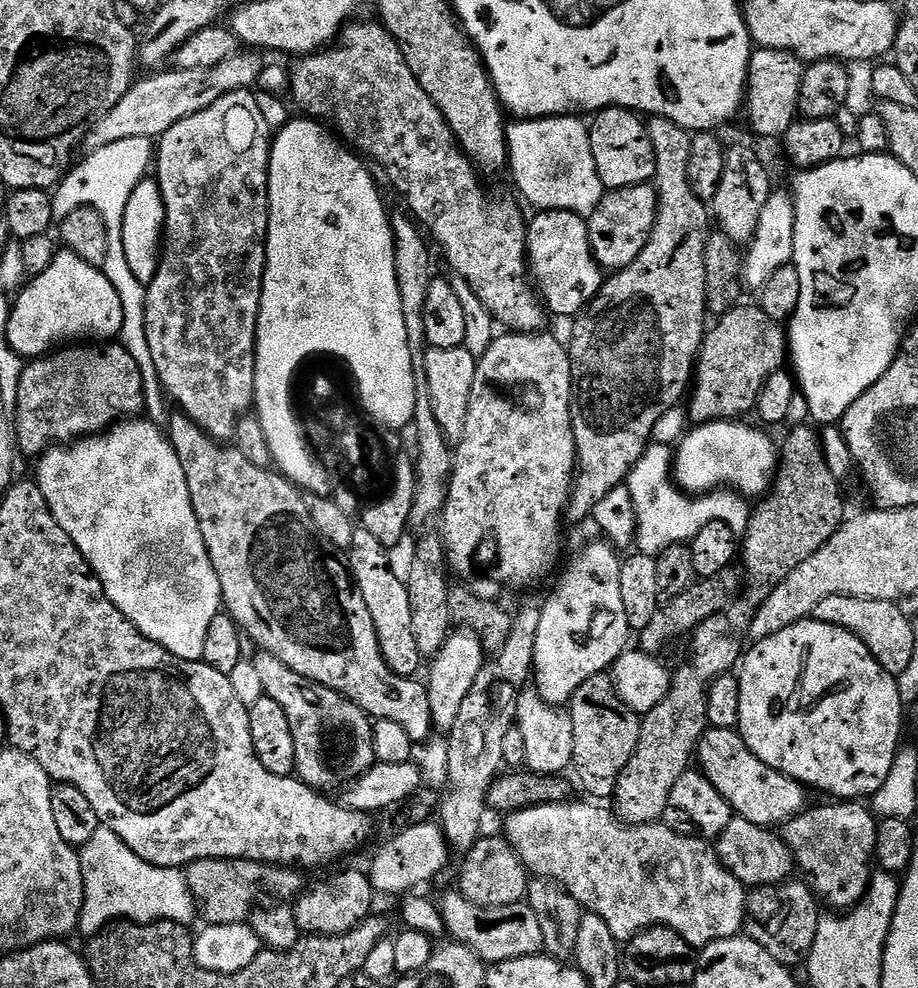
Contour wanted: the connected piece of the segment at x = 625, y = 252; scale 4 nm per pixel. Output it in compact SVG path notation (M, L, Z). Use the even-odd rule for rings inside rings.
M651 183L605 191L600 205L587 217L588 241L597 264L604 270L628 268L646 246L656 225L658 197Z

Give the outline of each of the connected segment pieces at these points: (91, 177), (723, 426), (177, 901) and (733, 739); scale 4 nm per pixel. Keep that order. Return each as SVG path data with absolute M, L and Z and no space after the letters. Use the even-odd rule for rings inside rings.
M146 137L128 138L93 149L89 158L69 169L56 186L52 199L52 210L55 219L68 217L78 208L93 208L104 220L108 230L107 258L102 271L108 281L115 286L120 300L123 302L124 327L120 331L119 341L131 357L134 358L142 374L144 382L145 415L149 423L159 429L165 429L170 422L168 398L160 381L157 366L149 352L149 342L145 332L145 298L147 287L134 278L126 258L125 247L122 246L121 222L124 220L125 204L133 190L145 179L145 172L151 167L154 158L154 144Z
M715 420L685 431L678 444L680 449L674 452L675 483L688 494L704 494L727 486L744 498L763 497L777 471L778 444L763 432L763 427L751 428L744 423L748 422Z
M100 828L92 836L90 842L81 849L80 866L84 878L84 900L80 912L79 931L86 936L97 935L113 922L125 920L131 923L156 923L169 920L173 924L188 924L197 913L197 905L189 890L188 880L181 869L155 868L138 858L112 831Z
M705 734L700 740L699 747L699 771L703 772L704 777L715 786L718 794L732 807L733 813L739 819L749 820L763 828L772 828L787 824L788 821L805 811L805 785L765 766L746 747L739 735Z

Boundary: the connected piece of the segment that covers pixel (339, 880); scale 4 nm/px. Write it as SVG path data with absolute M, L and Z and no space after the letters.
M340 872L337 876L328 876L320 880L316 885L305 887L304 891L294 901L294 911L297 926L301 933L309 936L341 936L350 930L354 930L363 920L373 915L372 896L374 889L365 873L361 872Z

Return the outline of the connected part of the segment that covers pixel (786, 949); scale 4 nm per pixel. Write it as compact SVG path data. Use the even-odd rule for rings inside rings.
M807 883L767 884L765 888L754 888L744 901L743 931L748 939L758 942L767 952L788 962L791 956L803 957L811 952L822 912L816 909L817 897Z

